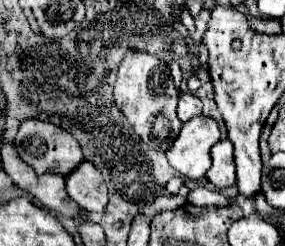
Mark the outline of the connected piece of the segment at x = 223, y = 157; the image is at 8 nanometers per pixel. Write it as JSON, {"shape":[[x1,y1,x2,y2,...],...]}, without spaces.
{"shape":[[220,140,212,146,212,168,206,178,216,188,228,188,236,184,236,166,234,166,234,146,230,140]]}

